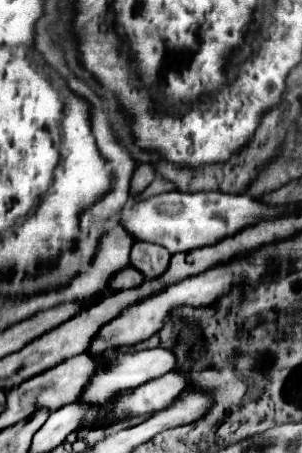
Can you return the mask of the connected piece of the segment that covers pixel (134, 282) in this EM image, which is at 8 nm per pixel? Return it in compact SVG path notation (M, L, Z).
M129 267L129 269L125 269L125 271L121 271L119 275L113 277L111 287L121 291L121 289L127 289L127 287L139 287L141 283L143 283L143 275L137 269Z

